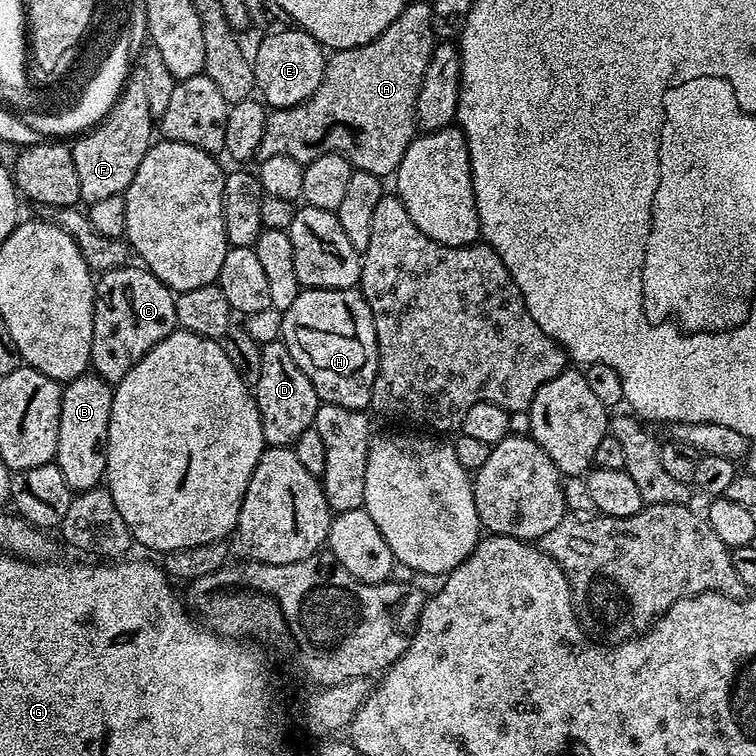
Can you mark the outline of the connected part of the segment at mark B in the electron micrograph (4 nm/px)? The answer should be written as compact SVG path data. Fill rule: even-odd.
M85 374L67 381L63 385L60 394L60 421L58 422L58 446L56 447L56 458L54 463L62 470L62 474L66 478L66 486L70 486L73 493L85 492L91 488L101 487L102 481L105 479L108 471L108 427L110 426L110 410L112 409L112 393L113 385L109 381L103 380L101 376L95 374Z

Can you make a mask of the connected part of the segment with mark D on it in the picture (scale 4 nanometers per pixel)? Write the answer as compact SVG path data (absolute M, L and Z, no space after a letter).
M283 339L261 344L260 349L262 350L262 374L258 374L254 395L260 411L265 445L295 445L298 434L315 425L316 412L322 401L314 390L310 378L302 374L302 366L294 362L294 357L290 355L290 350L284 345Z

